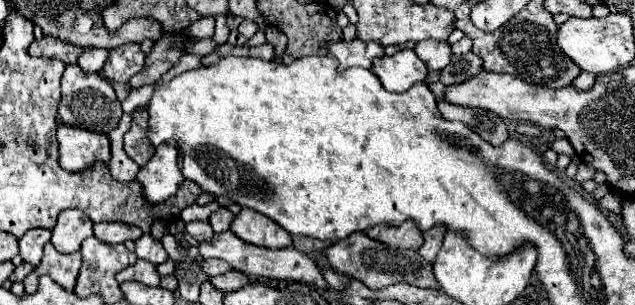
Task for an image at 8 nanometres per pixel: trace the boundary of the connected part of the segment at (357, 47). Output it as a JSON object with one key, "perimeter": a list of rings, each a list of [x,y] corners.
{"perimeter":[[[353,39],[353,41],[339,41],[339,43],[323,43],[323,47],[327,47],[327,51],[339,61],[339,71],[345,71],[353,65],[371,69],[373,59],[366,52],[367,43]]]}

